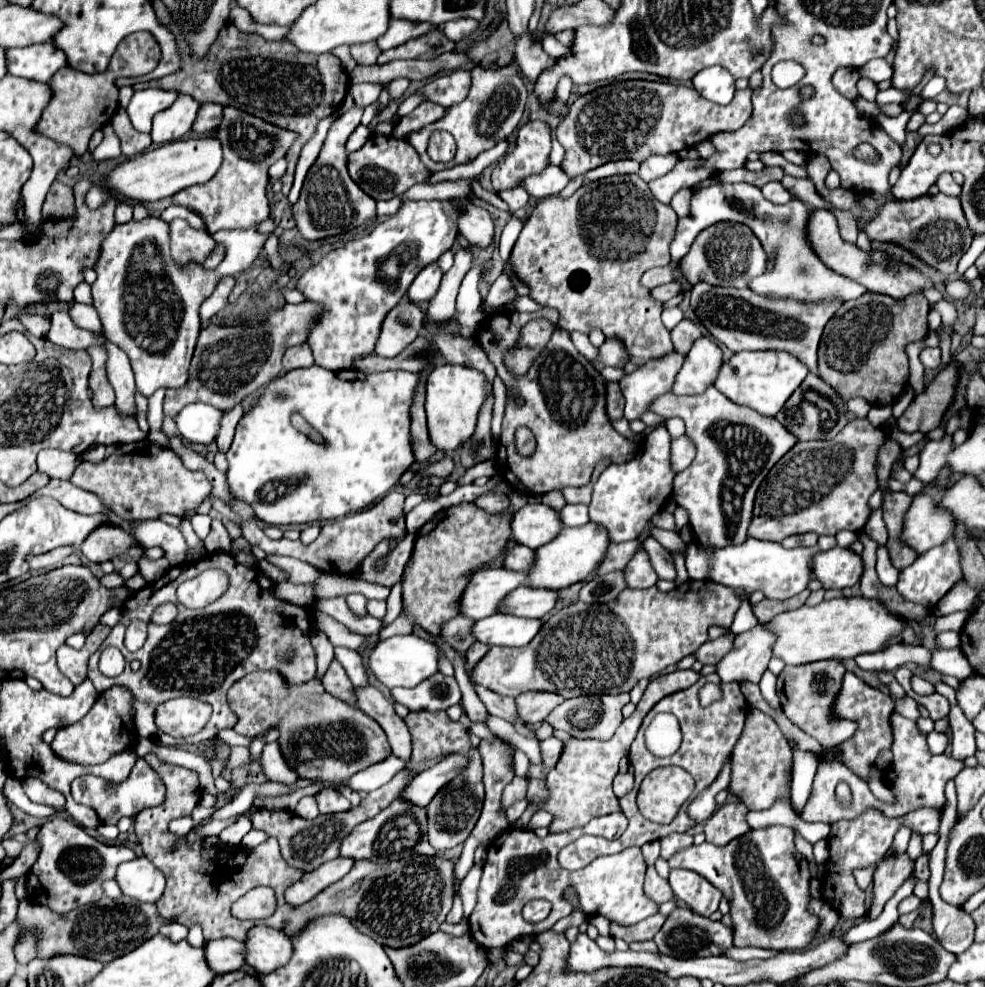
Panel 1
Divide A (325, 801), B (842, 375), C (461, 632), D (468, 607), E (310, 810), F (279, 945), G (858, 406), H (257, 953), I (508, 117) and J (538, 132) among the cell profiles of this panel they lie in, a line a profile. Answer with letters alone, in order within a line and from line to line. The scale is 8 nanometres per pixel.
A
B
C
D
E
F H
G
I
J

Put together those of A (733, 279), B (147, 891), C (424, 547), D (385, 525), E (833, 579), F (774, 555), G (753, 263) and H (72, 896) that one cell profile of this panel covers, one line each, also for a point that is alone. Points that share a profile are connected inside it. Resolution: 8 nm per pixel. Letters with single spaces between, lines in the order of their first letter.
A G
B
C
D
E
F
H

